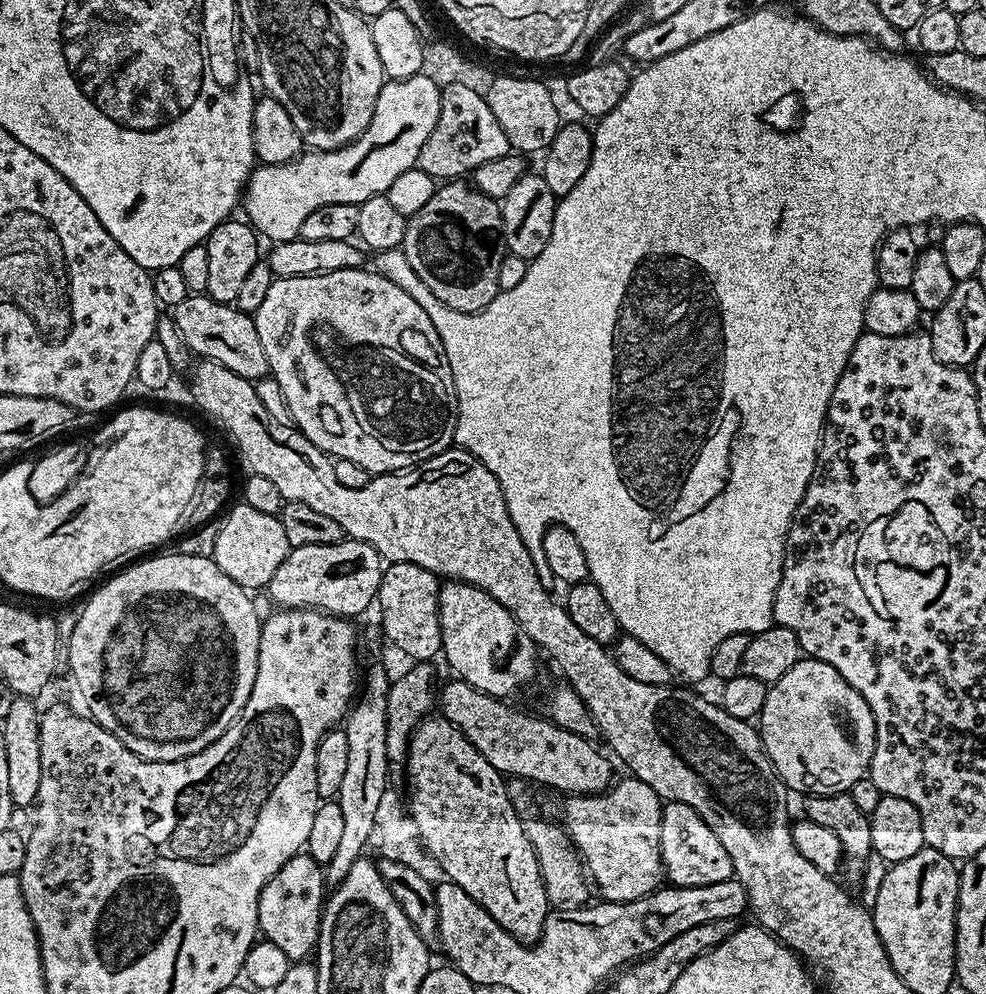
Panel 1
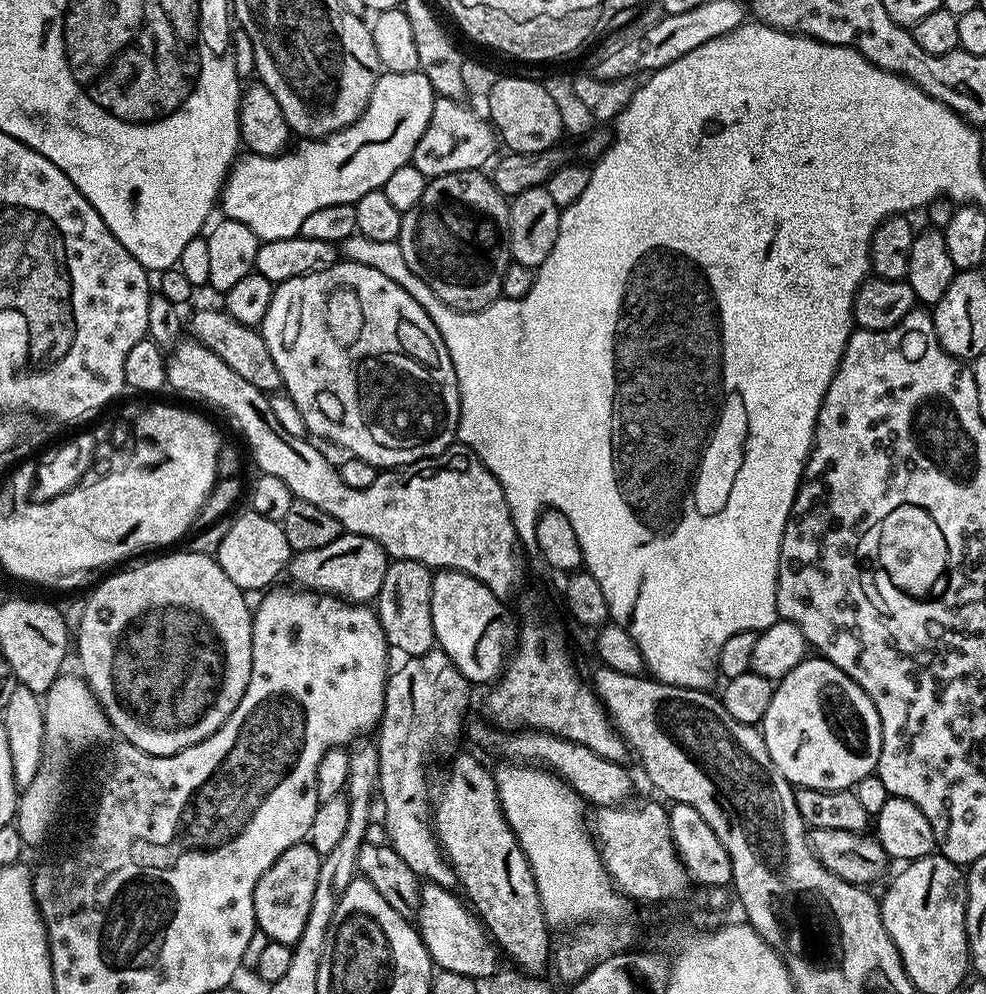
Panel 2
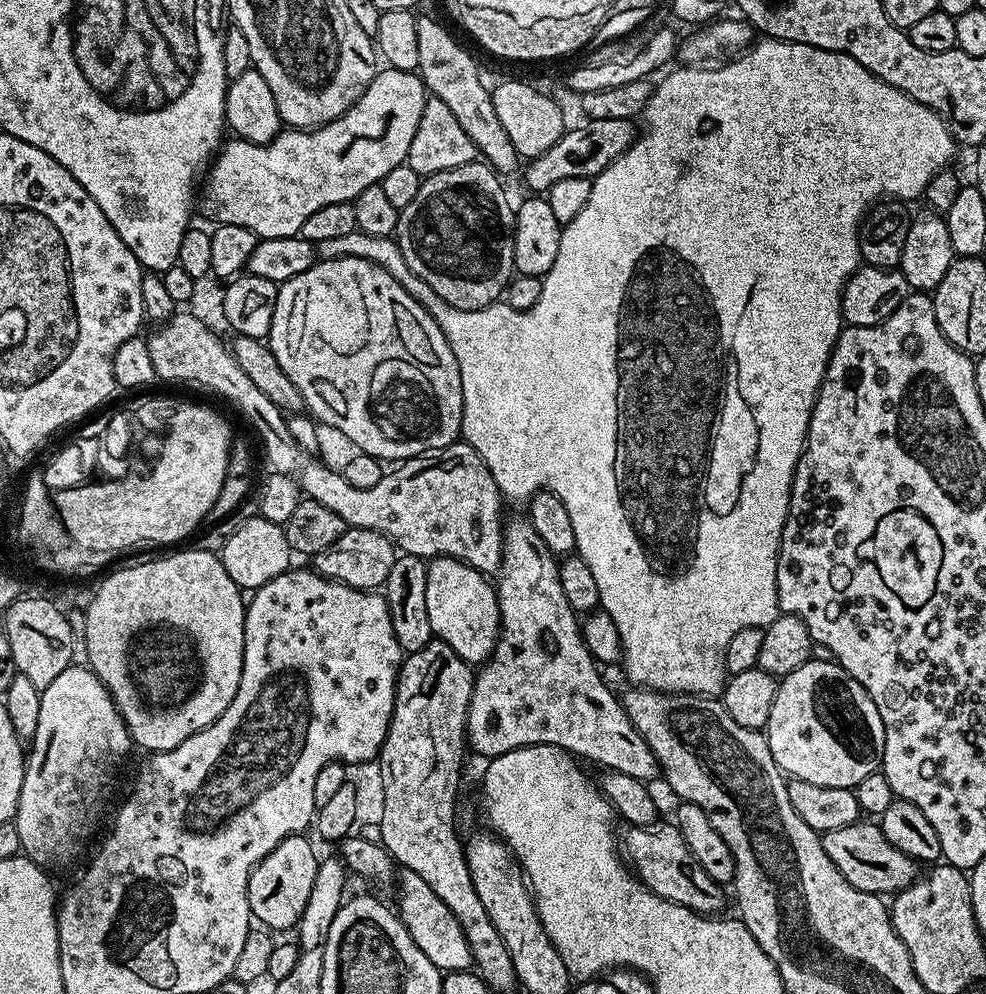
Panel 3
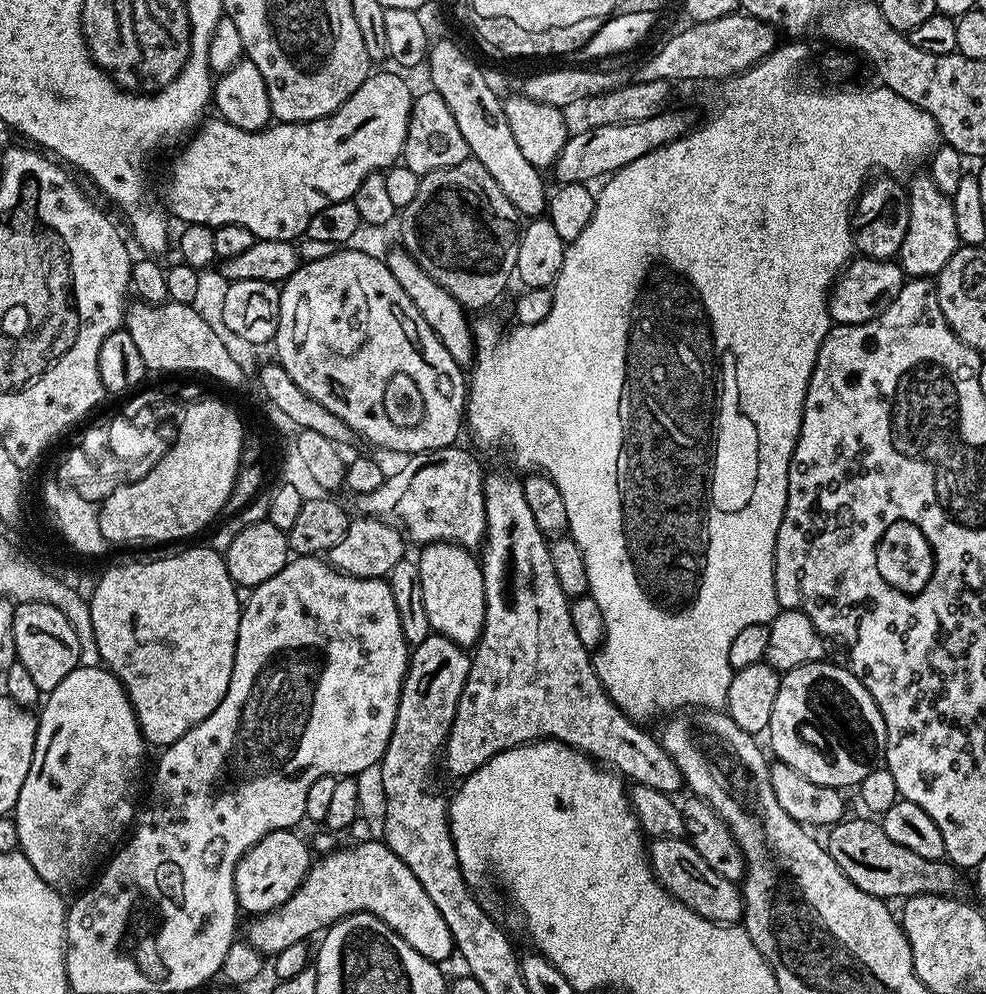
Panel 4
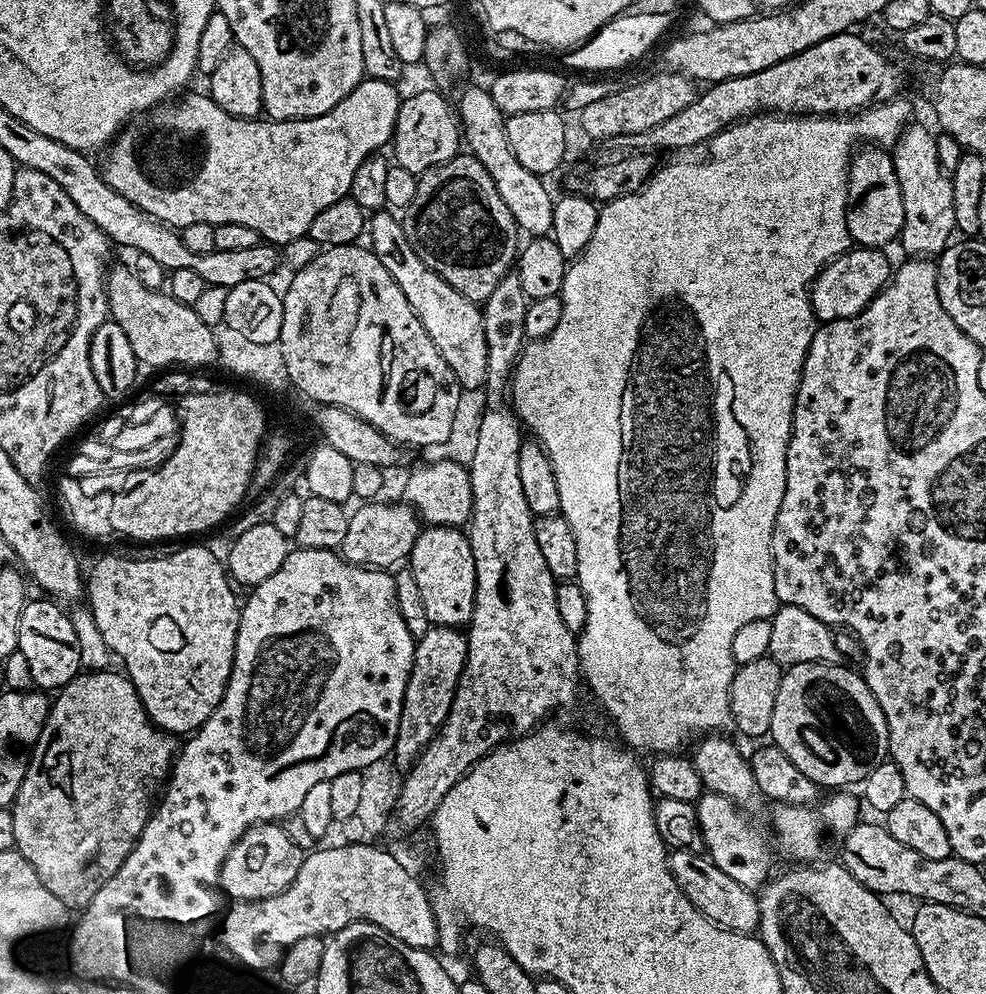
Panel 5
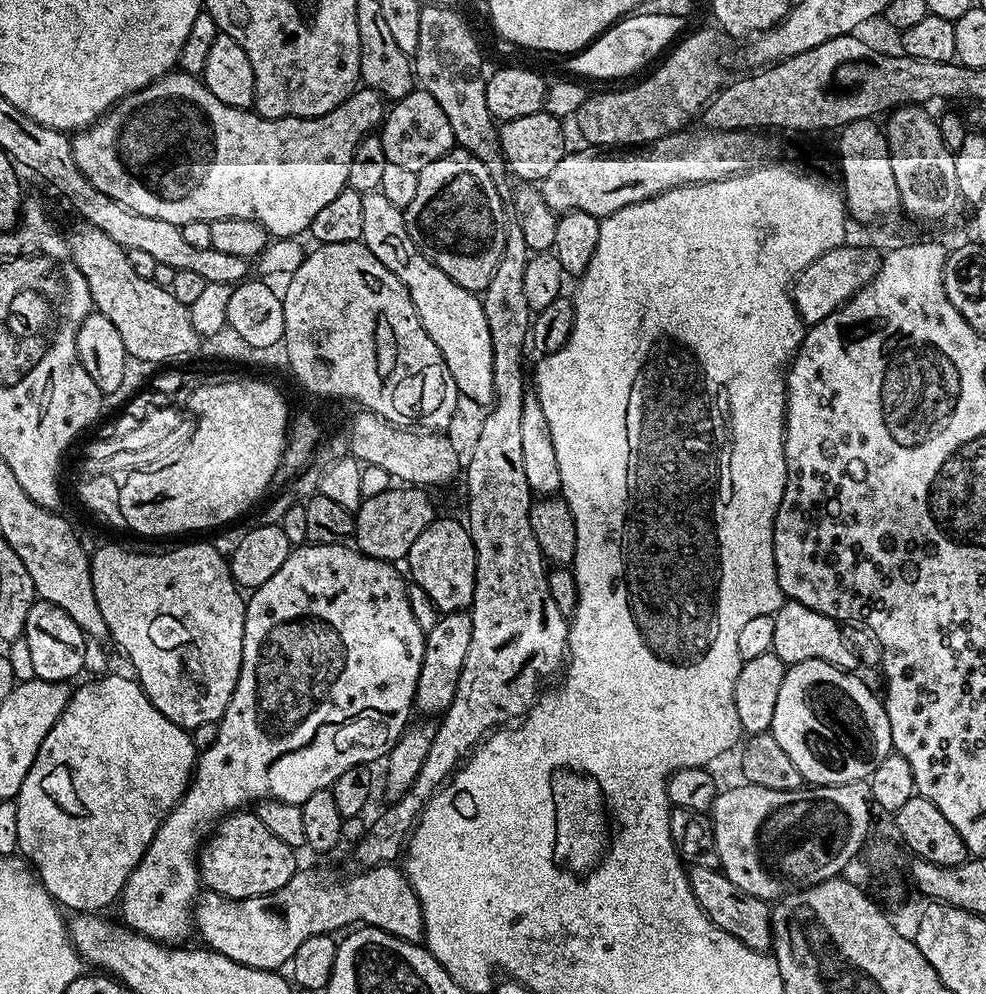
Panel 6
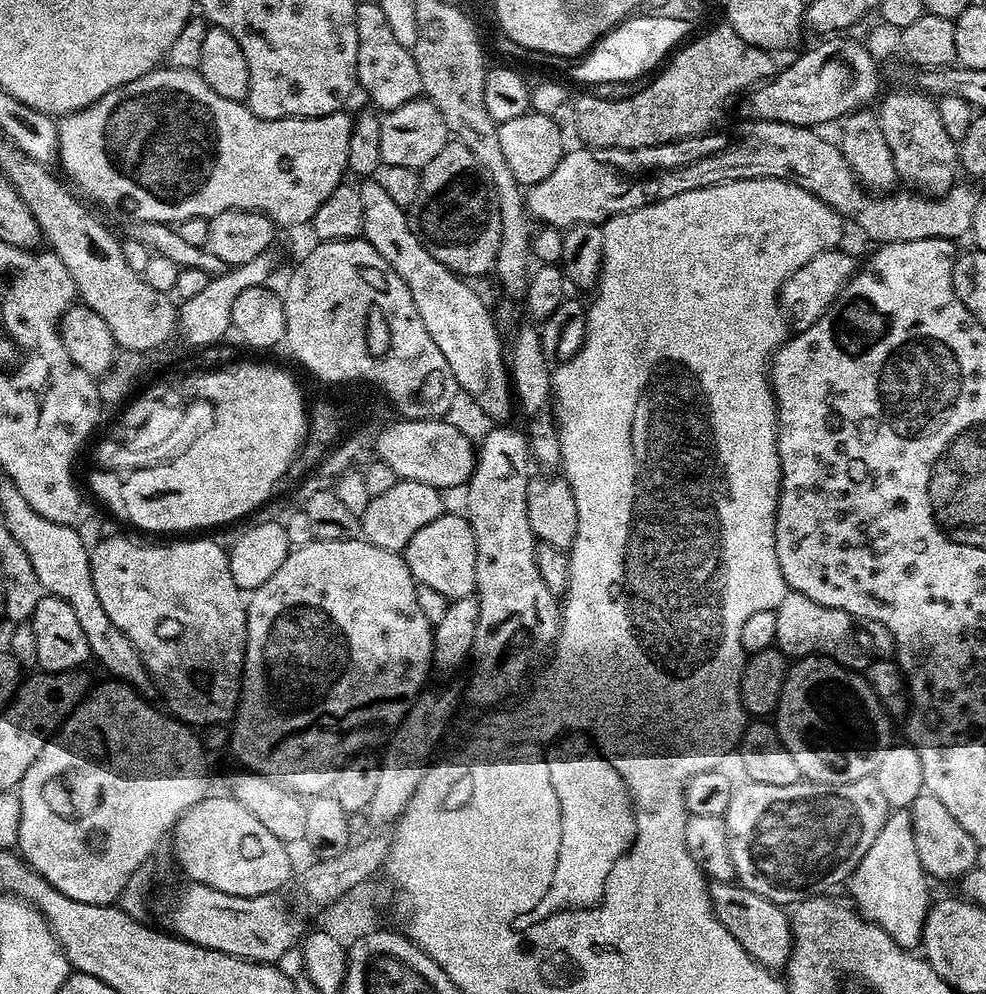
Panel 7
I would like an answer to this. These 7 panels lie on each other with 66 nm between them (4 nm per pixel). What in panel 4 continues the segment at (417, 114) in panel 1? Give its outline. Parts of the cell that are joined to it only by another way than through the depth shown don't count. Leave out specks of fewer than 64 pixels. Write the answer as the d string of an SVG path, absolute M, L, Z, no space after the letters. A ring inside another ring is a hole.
M373 71L362 82L362 86L358 86L358 90L354 90L354 94L350 94L350 98L346 98L346 102L342 102L342 106L338 106L338 110L334 110L328 116L310 120L303 124L276 122L267 128L263 128L260 132L251 132L250 130L238 130L238 126L230 126L230 122L219 118L205 119L187 139L186 143L188 145L185 146L178 159L174 162L174 168L170 172L170 183L166 186L166 202L164 201L164 204L166 208L167 206L169 208L167 208L167 211L173 217L176 215L180 222L184 224L207 224L213 230L227 224L246 226L250 230L250 234L254 234L257 240L295 241L297 238L303 237L307 233L310 218L314 218L314 214L318 214L318 210L326 210L326 206L330 206L334 202L351 200L358 190L358 186L362 186L362 178L366 178L371 172L387 170L401 159L404 143L406 142L406 130L410 120L414 91L412 92L411 86L400 77L403 75L399 71L391 71Z

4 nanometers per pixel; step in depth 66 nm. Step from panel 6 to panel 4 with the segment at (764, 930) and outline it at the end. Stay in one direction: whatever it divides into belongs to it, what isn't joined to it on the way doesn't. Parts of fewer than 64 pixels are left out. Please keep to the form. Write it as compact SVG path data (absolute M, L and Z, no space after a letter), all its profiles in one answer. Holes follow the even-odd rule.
M656 838L648 848L648 863L652 866L652 873L660 881L661 886L678 902L682 902L690 910L694 910L702 918L713 920L715 924L735 925L744 914L744 897L737 881L722 878L718 870L710 870L708 863L703 860L702 854L692 848L691 843L684 838Z

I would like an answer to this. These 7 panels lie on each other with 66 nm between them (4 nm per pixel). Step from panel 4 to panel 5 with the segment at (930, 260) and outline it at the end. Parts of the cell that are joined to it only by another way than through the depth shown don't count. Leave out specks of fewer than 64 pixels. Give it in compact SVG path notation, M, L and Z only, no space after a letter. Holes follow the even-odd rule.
M909 123L890 148L898 186L902 186L904 207L904 225L898 244L908 251L909 257L936 258L948 247L956 232L954 190L951 179L940 165L934 132L916 123Z

